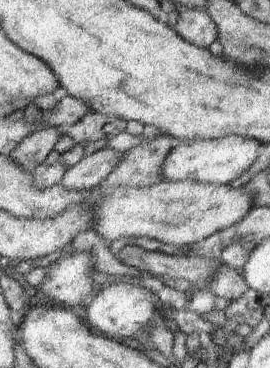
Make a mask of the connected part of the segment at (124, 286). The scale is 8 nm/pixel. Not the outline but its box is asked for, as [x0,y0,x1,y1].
[85,279,154,340]

